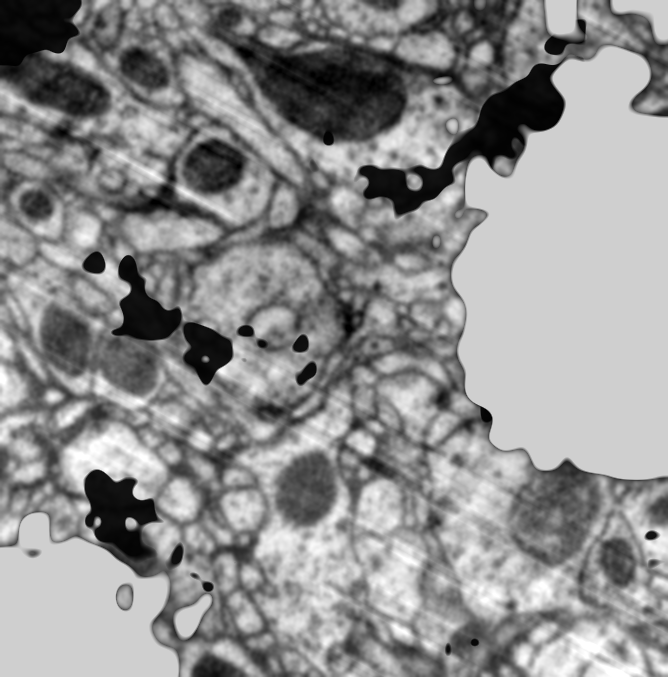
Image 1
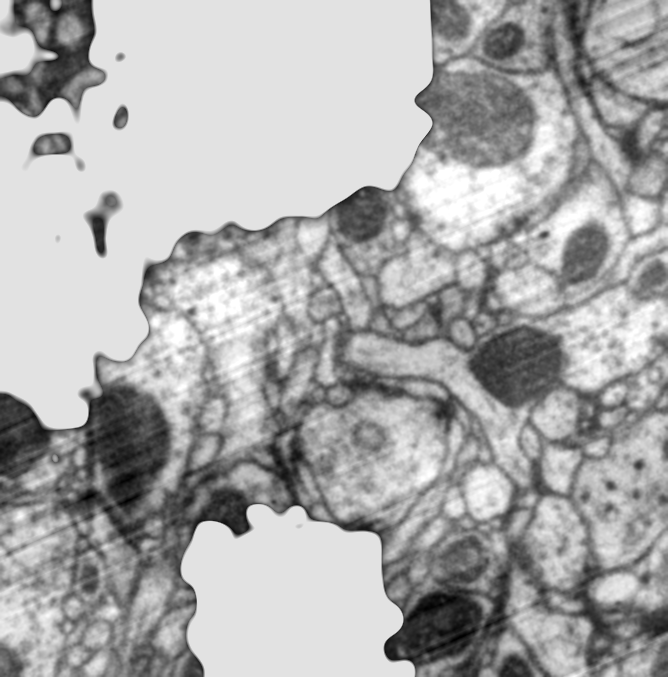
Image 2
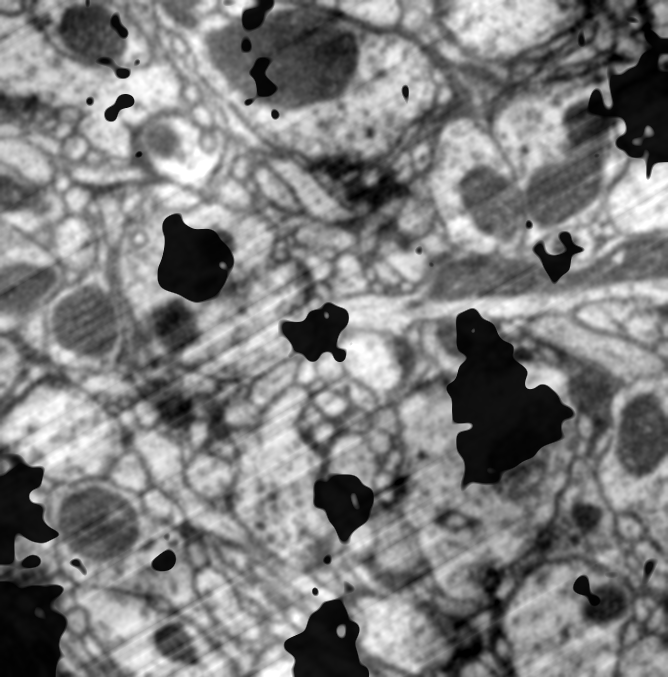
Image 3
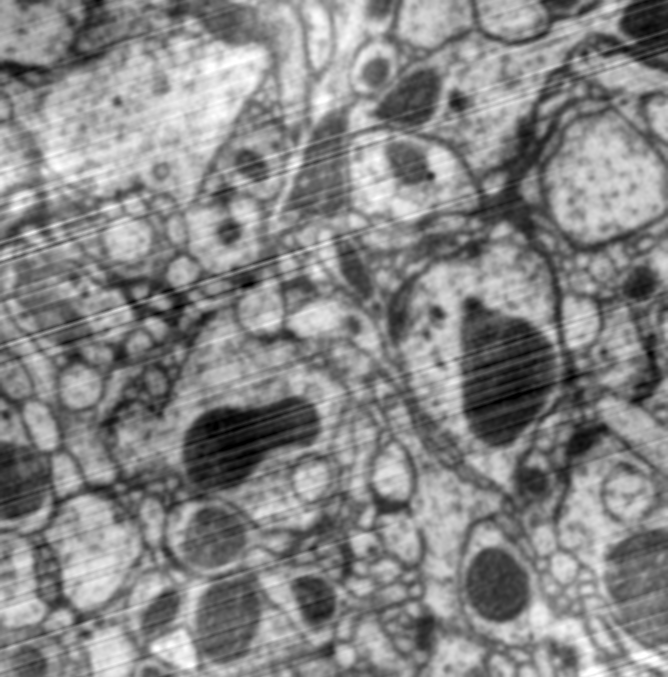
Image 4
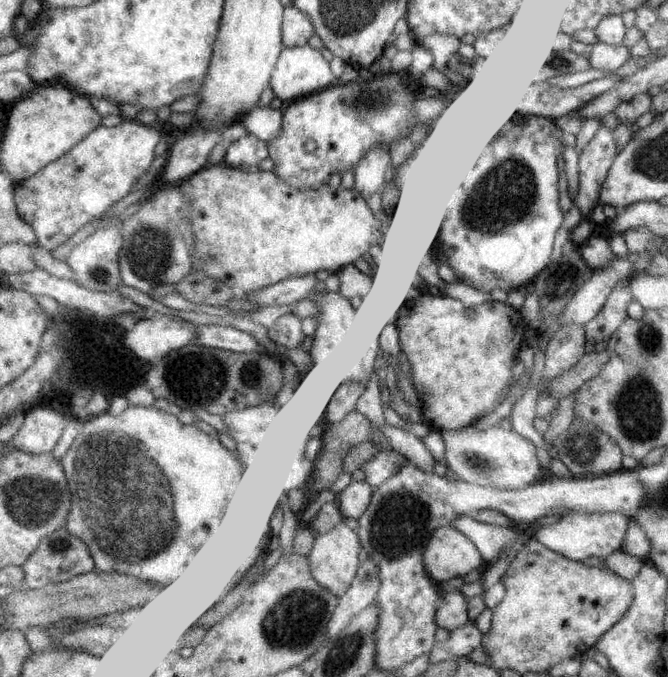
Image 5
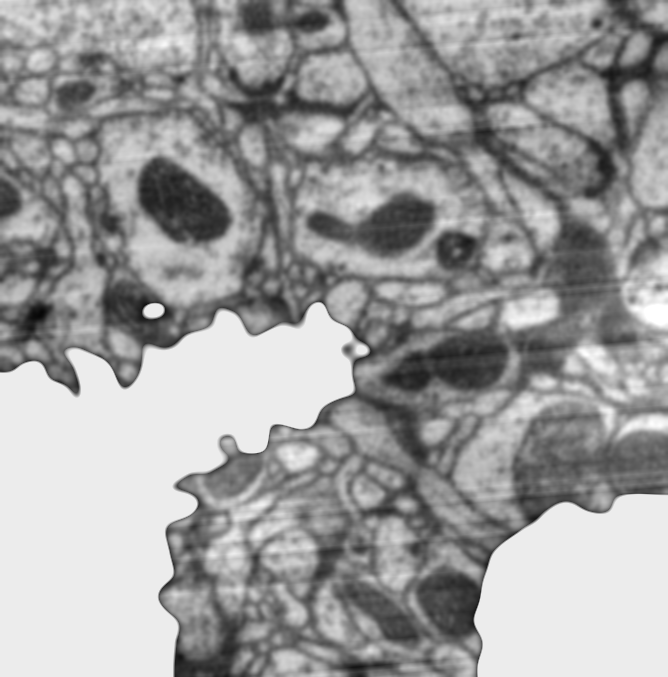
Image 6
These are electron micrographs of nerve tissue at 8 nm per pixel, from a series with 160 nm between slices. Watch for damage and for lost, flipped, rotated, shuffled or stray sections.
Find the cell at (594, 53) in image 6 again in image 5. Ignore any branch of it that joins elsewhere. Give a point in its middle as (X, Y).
(11, 87)

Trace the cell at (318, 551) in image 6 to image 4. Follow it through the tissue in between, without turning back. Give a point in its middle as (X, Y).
(80, 387)

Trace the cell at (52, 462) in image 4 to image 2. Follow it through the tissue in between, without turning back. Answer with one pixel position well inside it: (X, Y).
(556, 468)

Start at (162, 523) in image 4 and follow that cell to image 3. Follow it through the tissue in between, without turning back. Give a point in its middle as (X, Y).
(115, 383)

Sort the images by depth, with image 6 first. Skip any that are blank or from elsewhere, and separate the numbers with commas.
6, 5, 2, 1, 3, 4

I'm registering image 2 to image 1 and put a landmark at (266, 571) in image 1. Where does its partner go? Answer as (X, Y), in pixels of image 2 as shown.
(610, 379)

